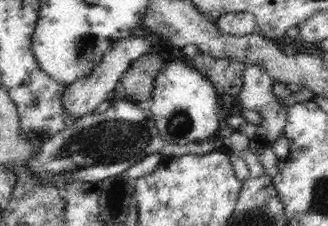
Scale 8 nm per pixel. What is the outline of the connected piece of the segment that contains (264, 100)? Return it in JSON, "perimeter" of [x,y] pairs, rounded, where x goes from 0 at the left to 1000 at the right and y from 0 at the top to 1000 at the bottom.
{"perimeter":[[[750,288],[744,381],[726,412],[744,478],[790,500],[796,535],[780,553],[787,646],[829,646],[866,597],[878,473],[832,416],[835,350],[780,288]]]}

